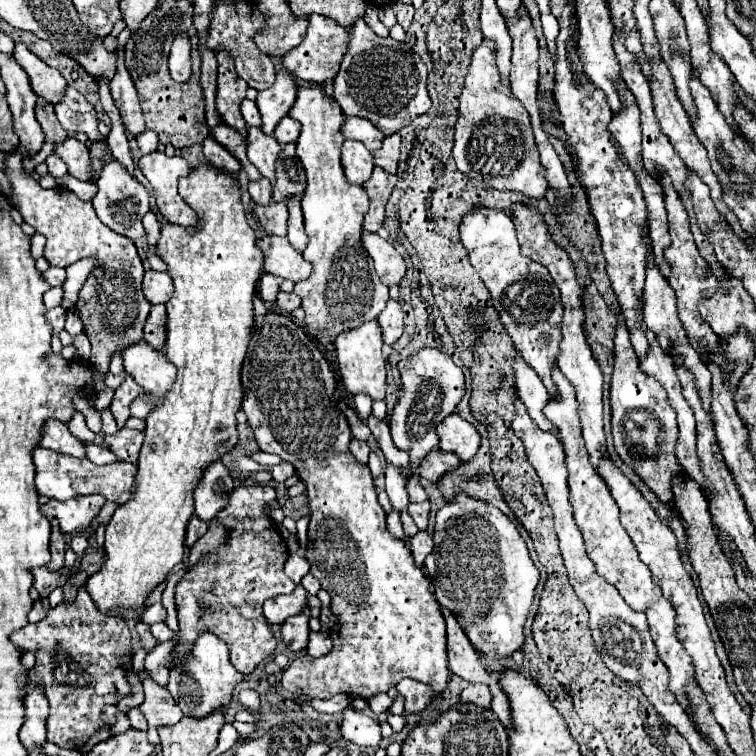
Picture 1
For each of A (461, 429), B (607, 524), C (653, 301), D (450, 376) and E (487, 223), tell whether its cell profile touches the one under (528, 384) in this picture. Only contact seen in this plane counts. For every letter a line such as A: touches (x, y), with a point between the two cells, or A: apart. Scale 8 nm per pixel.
A: apart
B: touches (548, 419)
C: apart
D: apart
E: touches (536, 373)

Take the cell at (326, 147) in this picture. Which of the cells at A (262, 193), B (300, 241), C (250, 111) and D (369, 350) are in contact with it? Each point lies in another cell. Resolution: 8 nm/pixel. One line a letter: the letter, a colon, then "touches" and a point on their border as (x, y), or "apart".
A: apart
B: touches (303, 225)
C: apart
D: touches (349, 329)

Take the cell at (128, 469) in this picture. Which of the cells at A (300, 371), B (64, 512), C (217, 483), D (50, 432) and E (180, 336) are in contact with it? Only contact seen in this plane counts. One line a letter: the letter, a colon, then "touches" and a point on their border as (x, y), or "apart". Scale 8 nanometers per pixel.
A: apart
B: touches (78, 496)
C: apart
D: touches (61, 452)
E: touches (135, 486)

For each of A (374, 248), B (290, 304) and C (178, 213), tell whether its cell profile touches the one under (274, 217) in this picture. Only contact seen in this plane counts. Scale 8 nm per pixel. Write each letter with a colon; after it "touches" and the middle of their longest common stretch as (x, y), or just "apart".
A: apart
B: apart
C: apart

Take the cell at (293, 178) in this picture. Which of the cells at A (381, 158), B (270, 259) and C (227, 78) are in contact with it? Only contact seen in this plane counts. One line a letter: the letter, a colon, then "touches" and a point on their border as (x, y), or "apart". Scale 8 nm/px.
A: apart
B: apart
C: apart

